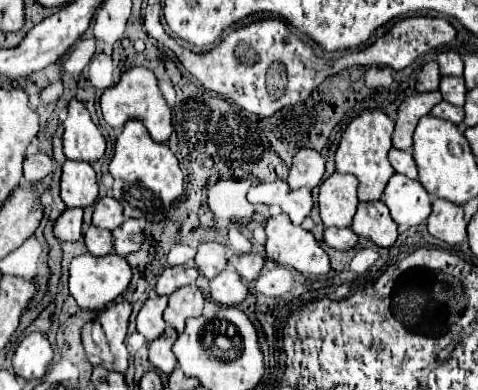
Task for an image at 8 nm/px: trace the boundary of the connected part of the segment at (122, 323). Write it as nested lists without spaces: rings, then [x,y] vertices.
[[[128,302],[122,304],[110,304],[106,310],[102,310],[96,316],[96,322],[102,326],[106,336],[106,346],[94,344],[90,338],[90,324],[82,330],[82,344],[86,350],[86,356],[92,366],[102,366],[106,370],[114,372],[126,372],[128,368],[128,350],[126,350],[126,332],[128,332],[128,318],[130,318],[132,306]]]

